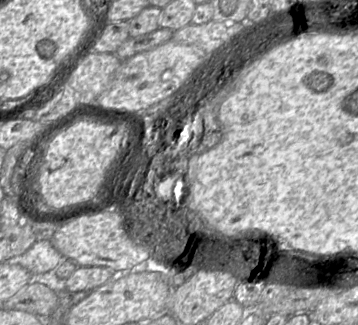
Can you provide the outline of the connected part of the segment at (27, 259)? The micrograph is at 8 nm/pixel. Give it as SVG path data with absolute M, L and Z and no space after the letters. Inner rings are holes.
M37 240L26 252L15 257L13 260L4 262L15 262L26 268L32 275L39 275L55 269L65 258L52 244L50 240Z

